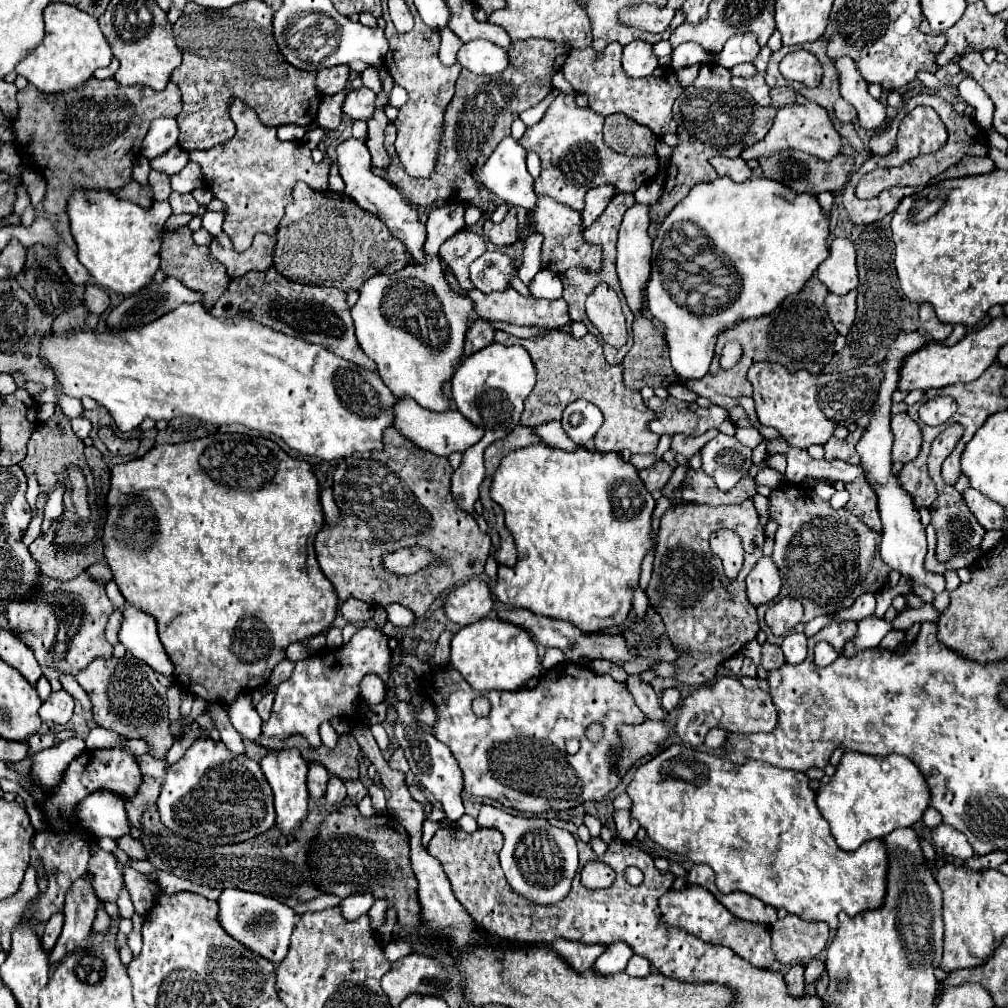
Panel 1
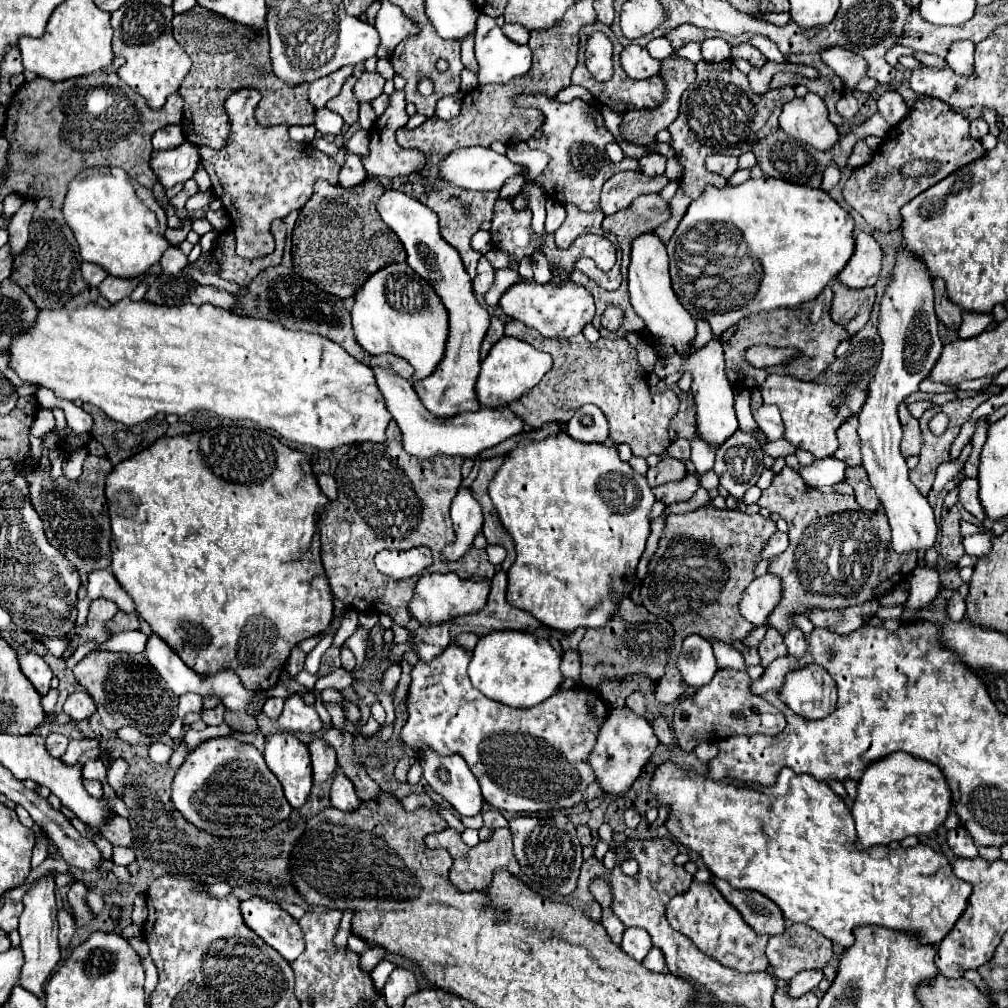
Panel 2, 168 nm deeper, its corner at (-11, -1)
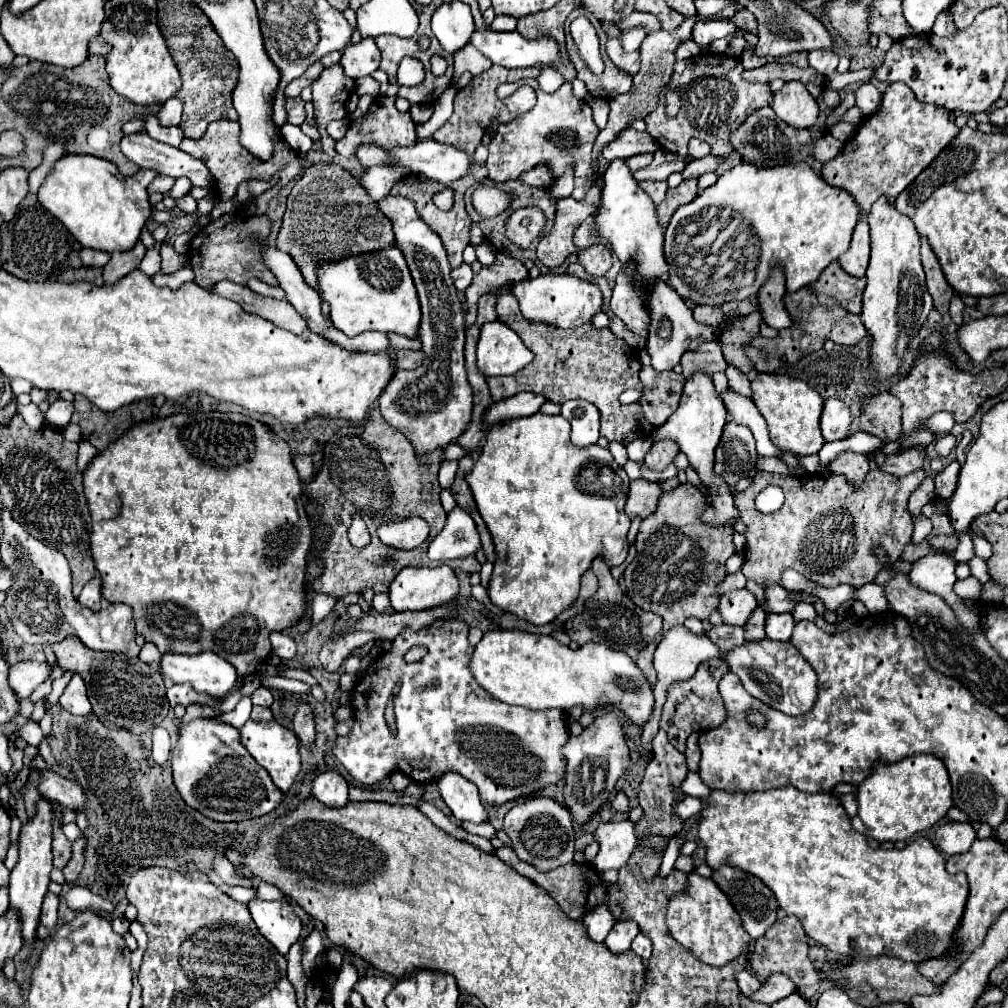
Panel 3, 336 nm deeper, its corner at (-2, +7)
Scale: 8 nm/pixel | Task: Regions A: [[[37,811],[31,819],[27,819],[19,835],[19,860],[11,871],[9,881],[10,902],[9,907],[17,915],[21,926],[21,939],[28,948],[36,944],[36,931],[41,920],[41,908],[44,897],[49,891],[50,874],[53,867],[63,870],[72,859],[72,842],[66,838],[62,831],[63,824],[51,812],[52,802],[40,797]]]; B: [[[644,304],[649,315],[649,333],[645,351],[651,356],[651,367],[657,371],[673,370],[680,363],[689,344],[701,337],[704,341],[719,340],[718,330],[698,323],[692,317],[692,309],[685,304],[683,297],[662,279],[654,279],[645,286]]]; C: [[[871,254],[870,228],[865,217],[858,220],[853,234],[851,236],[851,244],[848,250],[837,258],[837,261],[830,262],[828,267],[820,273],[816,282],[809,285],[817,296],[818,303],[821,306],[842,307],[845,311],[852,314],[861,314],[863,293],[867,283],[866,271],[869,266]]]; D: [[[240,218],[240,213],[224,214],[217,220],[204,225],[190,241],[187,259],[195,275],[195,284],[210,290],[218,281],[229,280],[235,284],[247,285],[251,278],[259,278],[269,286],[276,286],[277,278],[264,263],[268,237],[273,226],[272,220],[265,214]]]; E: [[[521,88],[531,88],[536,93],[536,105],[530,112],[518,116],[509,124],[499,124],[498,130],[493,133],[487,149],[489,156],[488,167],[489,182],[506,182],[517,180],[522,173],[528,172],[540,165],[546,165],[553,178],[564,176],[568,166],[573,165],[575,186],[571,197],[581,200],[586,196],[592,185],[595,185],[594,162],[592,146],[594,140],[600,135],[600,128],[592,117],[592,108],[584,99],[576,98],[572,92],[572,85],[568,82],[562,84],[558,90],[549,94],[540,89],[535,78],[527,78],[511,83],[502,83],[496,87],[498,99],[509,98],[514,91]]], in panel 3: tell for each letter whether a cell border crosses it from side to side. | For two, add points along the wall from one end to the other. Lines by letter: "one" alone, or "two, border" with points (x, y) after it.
A: two, border (53, 814), (50, 820), (53, 866)
B: one
C: two, border (837, 261), (850, 275), (864, 277)
D: one
E: one

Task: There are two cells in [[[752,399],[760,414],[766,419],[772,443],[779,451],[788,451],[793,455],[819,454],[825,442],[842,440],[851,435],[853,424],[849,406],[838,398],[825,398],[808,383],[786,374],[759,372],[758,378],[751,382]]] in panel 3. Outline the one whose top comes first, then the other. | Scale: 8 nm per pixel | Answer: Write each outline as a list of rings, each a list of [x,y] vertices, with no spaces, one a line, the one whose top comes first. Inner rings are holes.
[[[759,372],[758,378],[750,386],[753,402],[766,419],[772,443],[780,452],[788,451],[793,455],[819,454],[825,444],[820,424],[825,399],[818,390],[799,378],[766,372]]]
[[[825,398],[820,424],[825,442],[850,436],[853,419],[849,406],[838,398]]]

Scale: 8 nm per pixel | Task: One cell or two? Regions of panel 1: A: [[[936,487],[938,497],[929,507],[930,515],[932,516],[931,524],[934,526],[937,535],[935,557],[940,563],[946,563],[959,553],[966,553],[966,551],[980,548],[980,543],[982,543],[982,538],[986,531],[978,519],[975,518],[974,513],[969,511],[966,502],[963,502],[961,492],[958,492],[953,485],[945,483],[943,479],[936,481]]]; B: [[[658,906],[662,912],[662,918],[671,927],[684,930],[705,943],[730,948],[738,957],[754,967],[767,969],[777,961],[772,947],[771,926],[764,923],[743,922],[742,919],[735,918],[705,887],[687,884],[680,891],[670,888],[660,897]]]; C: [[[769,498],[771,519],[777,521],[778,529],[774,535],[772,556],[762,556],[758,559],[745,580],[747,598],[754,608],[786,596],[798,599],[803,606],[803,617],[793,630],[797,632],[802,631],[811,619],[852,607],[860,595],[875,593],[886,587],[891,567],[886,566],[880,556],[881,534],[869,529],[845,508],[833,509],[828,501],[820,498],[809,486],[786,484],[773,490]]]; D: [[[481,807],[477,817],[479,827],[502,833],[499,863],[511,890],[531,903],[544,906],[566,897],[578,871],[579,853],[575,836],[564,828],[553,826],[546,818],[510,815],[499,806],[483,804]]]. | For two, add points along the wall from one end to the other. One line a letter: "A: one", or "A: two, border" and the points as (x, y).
A: one
B: one
C: two, border (772, 556), (771, 558), (781, 578), (779, 597)
D: one

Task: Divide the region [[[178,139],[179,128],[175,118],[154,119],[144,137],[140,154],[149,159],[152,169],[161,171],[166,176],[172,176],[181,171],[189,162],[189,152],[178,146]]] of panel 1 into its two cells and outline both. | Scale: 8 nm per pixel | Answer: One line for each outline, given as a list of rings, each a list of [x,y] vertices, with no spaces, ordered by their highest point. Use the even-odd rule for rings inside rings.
[[[175,118],[154,119],[144,137],[140,154],[149,161],[178,145],[179,128]]]
[[[175,145],[175,147],[171,147],[171,149],[167,150],[163,155],[159,155],[157,159],[149,162],[152,169],[161,171],[163,174],[166,174],[166,176],[172,176],[188,164],[189,152]]]

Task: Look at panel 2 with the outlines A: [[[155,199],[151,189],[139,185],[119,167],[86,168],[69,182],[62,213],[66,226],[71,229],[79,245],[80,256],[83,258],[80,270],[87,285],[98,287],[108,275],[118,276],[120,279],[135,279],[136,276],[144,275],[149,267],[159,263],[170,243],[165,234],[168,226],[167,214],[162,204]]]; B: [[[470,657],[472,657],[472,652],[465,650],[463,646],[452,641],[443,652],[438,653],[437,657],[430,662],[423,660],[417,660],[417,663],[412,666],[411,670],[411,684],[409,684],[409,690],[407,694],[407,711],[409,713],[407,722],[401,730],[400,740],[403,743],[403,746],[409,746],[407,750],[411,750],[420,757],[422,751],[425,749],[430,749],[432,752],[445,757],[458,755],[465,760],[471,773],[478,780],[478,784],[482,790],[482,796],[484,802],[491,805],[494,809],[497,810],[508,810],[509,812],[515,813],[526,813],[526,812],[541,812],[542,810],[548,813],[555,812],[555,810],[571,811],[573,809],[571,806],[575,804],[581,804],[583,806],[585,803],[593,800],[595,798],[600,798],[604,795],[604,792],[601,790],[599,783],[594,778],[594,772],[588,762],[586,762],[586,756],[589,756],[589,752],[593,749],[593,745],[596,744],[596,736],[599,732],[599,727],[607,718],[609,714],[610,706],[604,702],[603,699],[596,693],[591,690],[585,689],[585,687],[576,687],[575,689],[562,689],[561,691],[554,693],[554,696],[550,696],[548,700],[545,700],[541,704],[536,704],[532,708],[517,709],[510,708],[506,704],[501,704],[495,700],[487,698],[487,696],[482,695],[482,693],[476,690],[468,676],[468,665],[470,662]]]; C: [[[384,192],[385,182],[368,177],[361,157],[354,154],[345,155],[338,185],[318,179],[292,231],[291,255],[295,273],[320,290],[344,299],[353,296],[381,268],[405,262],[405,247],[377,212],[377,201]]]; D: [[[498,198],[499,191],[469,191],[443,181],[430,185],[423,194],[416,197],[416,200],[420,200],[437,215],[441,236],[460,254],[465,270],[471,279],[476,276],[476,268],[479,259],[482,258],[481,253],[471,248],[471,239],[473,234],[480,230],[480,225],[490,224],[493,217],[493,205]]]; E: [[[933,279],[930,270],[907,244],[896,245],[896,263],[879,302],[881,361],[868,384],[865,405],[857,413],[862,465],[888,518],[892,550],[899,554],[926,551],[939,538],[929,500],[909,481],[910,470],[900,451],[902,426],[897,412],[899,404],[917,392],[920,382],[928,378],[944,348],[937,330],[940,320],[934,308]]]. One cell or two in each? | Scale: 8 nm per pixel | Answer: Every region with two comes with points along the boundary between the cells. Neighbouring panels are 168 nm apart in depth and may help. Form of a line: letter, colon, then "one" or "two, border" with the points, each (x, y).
A: two, border (83, 261), (98, 264), (108, 274)
B: one
C: two, border (368, 177), (365, 177), (353, 187), (338, 185)
D: one
E: one

